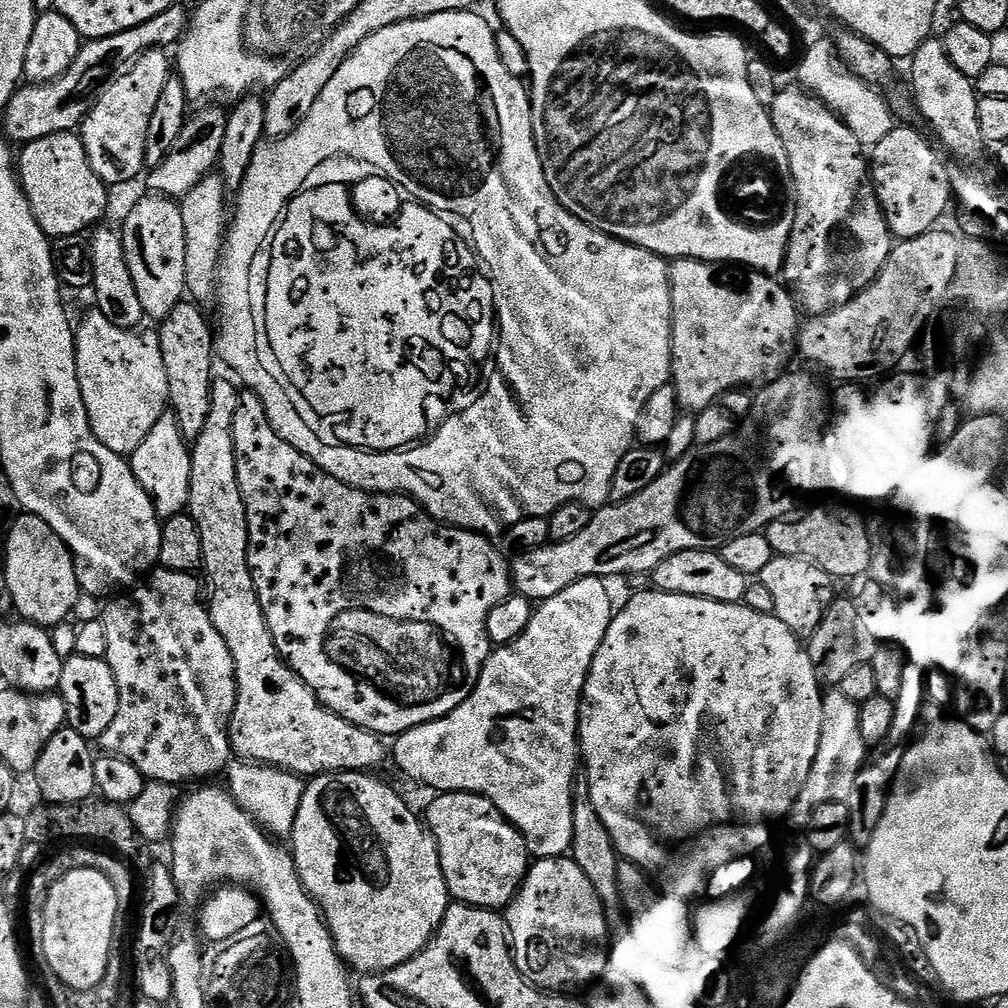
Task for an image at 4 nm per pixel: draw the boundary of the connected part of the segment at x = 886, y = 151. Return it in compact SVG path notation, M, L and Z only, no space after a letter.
M894 126L890 134L871 145L870 184L888 230L897 241L913 240L933 231L936 219L950 204L949 175L925 136L912 128Z

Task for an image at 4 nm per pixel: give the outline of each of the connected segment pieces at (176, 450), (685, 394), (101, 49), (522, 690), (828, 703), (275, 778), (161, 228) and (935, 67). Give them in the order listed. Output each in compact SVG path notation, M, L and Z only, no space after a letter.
M165 410L157 416L152 429L142 438L138 450L130 457L130 467L134 478L146 490L150 502L156 508L156 515L161 518L181 515L188 507L190 498L190 466L192 453L184 439L182 430L171 410Z
M673 259L668 270L668 285L672 287L670 384L676 389L676 403L681 409L692 414L703 413L725 392L743 389L743 384L760 386L771 382L789 367L788 359L798 348L798 305L779 279L747 266L717 266L703 260Z
M173 6L162 10L162 14L150 18L148 22L142 22L142 26L134 26L113 36L81 43L78 58L74 58L74 62L64 71L63 76L57 80L47 80L44 84L28 82L17 88L16 93L10 98L7 110L2 113L5 132L3 135L13 145L23 146L38 138L44 138L46 134L79 129L88 114L93 93L113 73L131 65L142 53L167 49L167 44L175 45L188 28L189 19L189 9Z
M587 576L562 590L562 594L554 594L554 598L545 600L535 605L530 622L524 630L509 644L499 645L495 650L489 651L488 661L480 668L480 676L472 685L472 692L450 714L446 714L437 720L426 722L417 728L402 733L395 737L390 748L390 756L396 759L396 764L412 780L425 784L428 788L437 788L437 793L446 792L473 792L476 796L485 796L486 799L499 810L501 816L520 833L524 843L527 844L529 853L536 858L550 856L563 856L572 847L572 835L574 834L574 814L572 813L572 794L574 783L578 776L578 729L580 726L580 697L584 690L584 683L588 677L590 666L594 662L594 654L606 634L614 615L612 608L612 596L603 579L598 576Z
M838 690L823 693L822 720L819 726L818 752L811 764L807 780L792 804L790 817L796 827L802 828L813 808L826 802L838 801L845 803L850 794L850 786L866 759L866 745L858 730L859 707L846 694Z
M232 762L226 769L226 787L236 801L256 819L257 824L273 838L291 837L294 818L298 818L298 806L302 802L306 784L295 772L288 772L285 768L271 768L268 764L257 764L255 762Z
M144 194L144 197L133 206L124 220L124 228L120 232L120 241L124 244L126 266L130 266L130 278L134 278L134 290L138 290L138 299L142 302L142 310L149 321L165 320L186 296L186 230L182 222L179 203L167 196Z
M929 38L921 41L917 46L916 52L910 57L912 63L912 92L916 95L916 106L924 115L926 123L932 127L931 135L941 140L950 151L956 156L976 156L982 147L980 139L980 131L977 124L976 89L973 81L966 74L962 74L962 70L958 70L954 66L954 62L950 62L950 58L944 49L943 39Z

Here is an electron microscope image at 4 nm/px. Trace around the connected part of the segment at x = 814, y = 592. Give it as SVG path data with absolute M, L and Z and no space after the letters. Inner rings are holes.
M773 555L770 562L760 572L758 583L766 586L772 603L771 615L777 616L795 636L807 638L822 622L824 612L833 603L833 577L827 576L814 562L797 556Z

